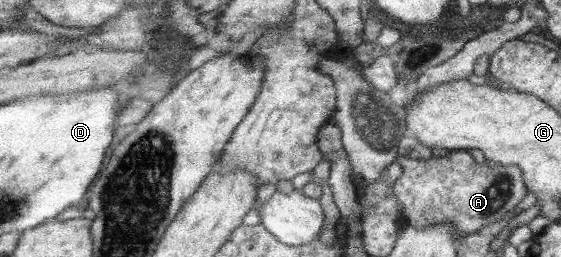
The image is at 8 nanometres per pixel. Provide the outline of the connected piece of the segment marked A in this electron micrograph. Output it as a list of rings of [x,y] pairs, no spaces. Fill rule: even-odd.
[[[450,150],[444,158],[433,156],[430,160],[411,160],[397,155],[396,161],[404,173],[394,182],[393,195],[401,204],[403,218],[416,229],[448,223],[456,229],[457,238],[470,235],[504,218],[507,212],[513,212],[527,194],[522,171],[518,167],[496,164],[494,168],[490,168],[486,164],[478,165],[468,150]]]

